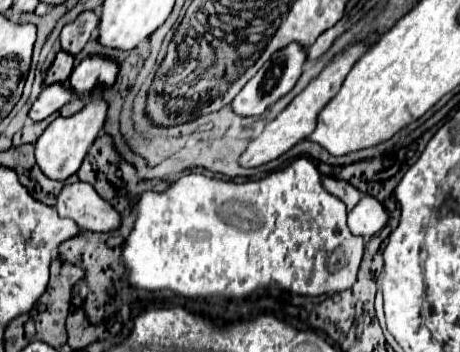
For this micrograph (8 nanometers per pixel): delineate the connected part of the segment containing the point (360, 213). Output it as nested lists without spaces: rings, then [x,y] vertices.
[[[363,193],[359,205],[355,205],[355,209],[351,209],[347,215],[347,225],[351,233],[363,237],[379,233],[387,225],[387,221],[389,221],[389,213],[385,205],[369,193]]]

